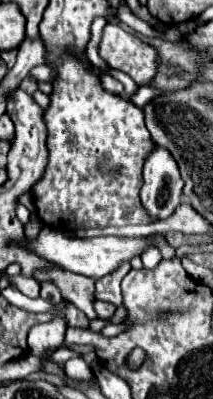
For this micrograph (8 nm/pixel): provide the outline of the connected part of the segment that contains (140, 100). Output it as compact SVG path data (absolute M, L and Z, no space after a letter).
M139 86L137 88L137 92L133 94L133 96L129 96L129 100L135 104L135 106L139 106L139 108L143 108L149 100L153 100L157 94L161 94L163 90L155 90L155 88L149 88L149 86Z

